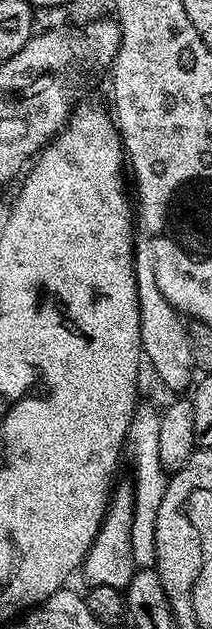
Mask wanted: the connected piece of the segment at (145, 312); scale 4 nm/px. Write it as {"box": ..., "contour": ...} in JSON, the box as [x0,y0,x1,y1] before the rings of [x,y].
{"box":[134,243,196,394],"contour":[[[149,243],[137,245],[134,254],[134,277],[136,278],[136,294],[138,295],[138,309],[140,310],[140,342],[143,357],[154,367],[158,380],[167,388],[170,394],[182,394],[191,387],[196,380],[196,369],[192,362],[192,346],[187,321],[183,313],[178,312],[160,294],[160,286],[156,286],[156,266],[152,258]]]}

